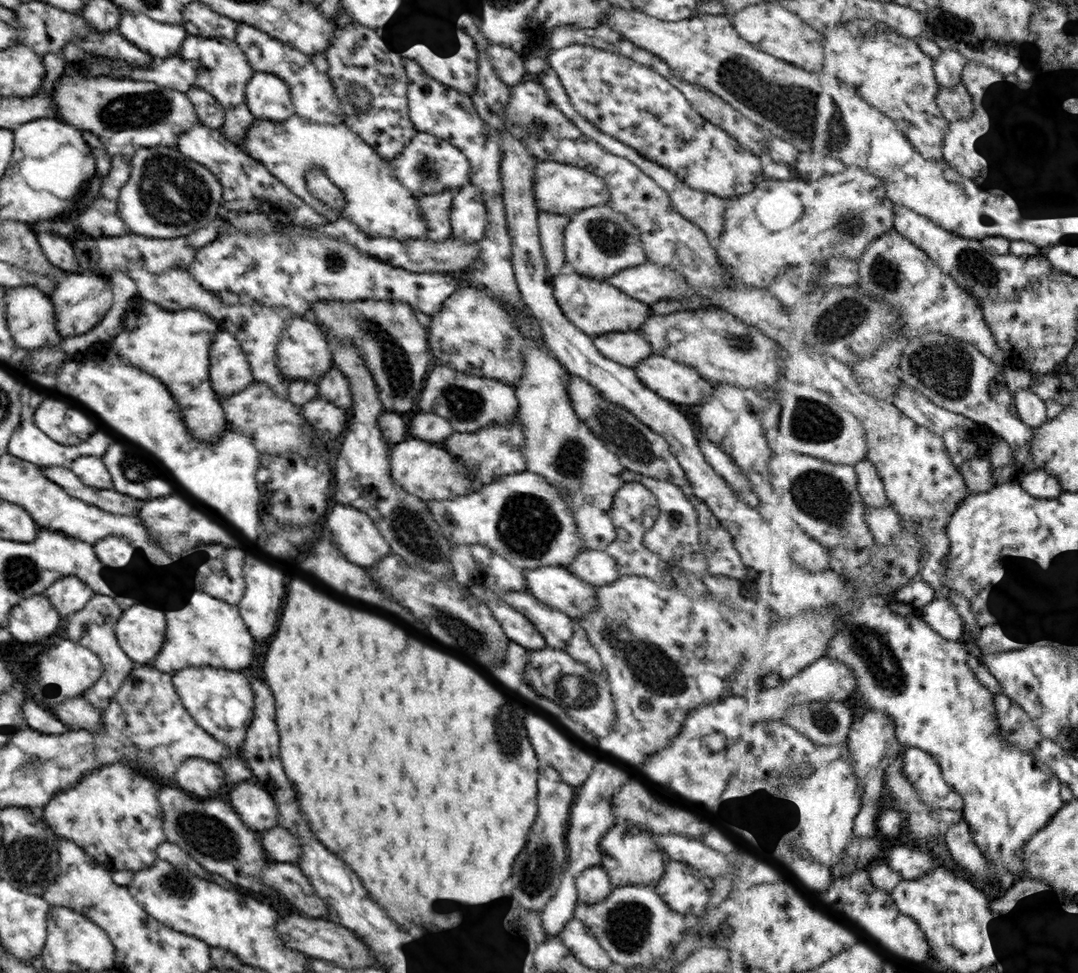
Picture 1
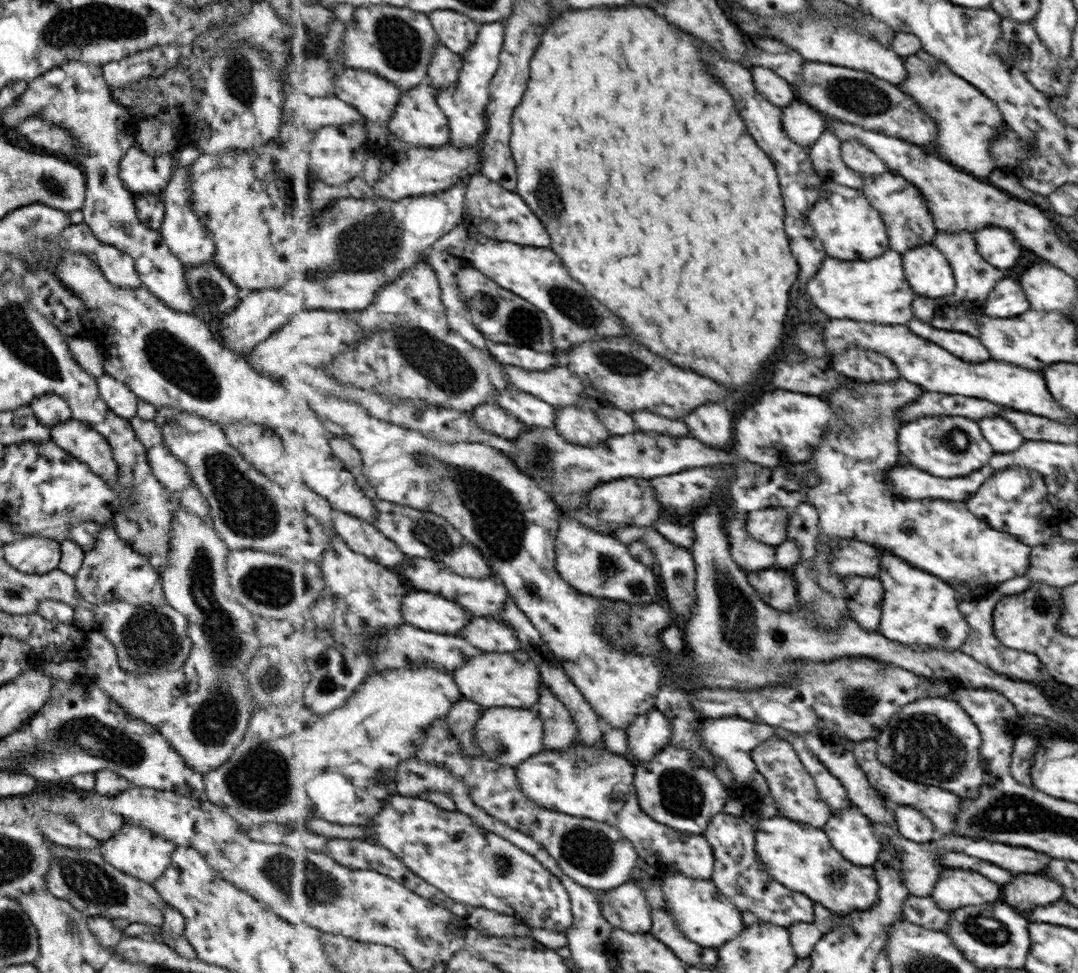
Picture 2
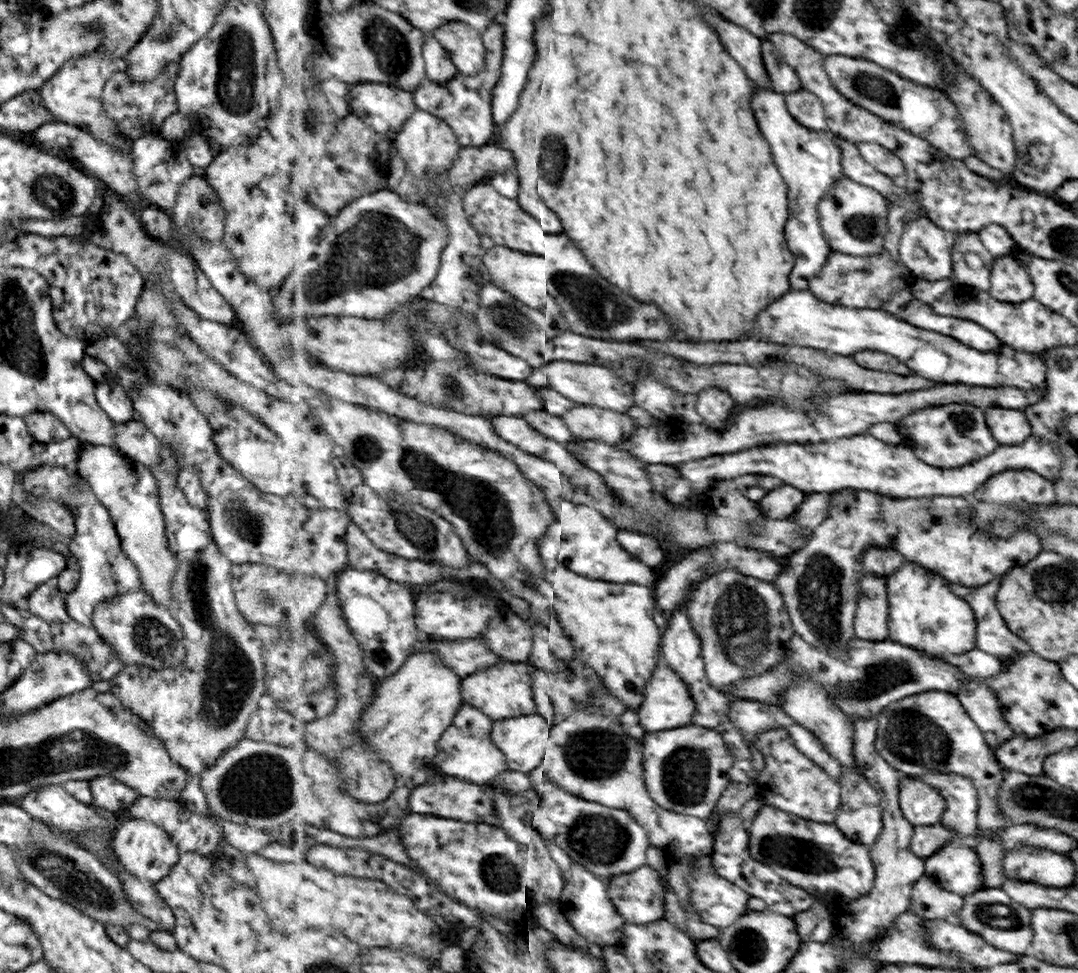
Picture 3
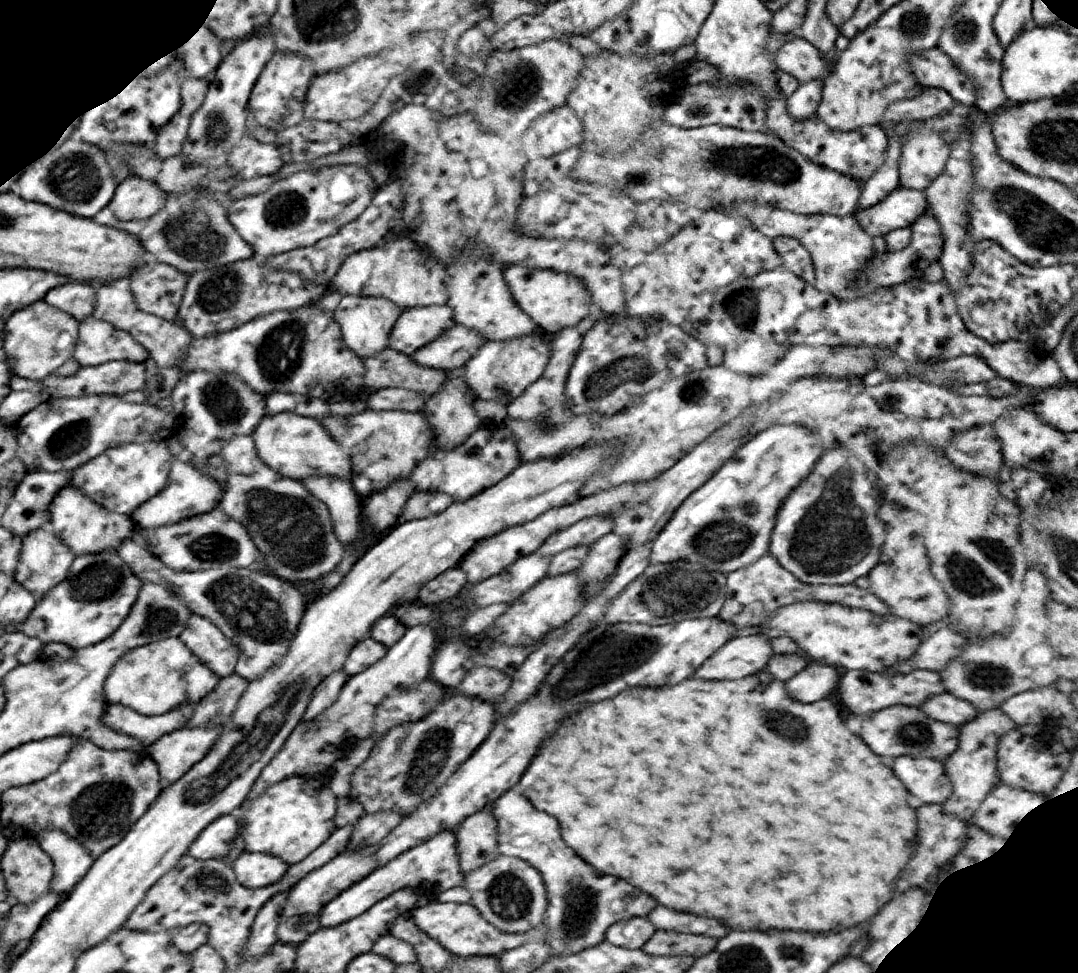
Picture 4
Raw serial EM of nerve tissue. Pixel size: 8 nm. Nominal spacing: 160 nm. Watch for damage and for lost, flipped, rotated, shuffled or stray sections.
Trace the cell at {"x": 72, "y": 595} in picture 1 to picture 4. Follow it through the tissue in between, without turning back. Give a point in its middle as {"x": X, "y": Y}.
{"x": 369, "y": 971}

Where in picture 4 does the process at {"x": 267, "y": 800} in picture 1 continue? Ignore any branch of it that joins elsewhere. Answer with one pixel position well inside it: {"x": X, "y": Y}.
{"x": 631, "y": 935}

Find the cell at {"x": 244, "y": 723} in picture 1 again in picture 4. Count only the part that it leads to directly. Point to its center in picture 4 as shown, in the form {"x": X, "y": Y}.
{"x": 510, "y": 897}

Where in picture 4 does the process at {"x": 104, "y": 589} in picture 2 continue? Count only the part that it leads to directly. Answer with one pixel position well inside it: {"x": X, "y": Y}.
{"x": 859, "y": 153}

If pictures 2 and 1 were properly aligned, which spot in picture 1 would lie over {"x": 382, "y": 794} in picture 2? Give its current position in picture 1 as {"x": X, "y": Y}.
{"x": 727, "y": 202}

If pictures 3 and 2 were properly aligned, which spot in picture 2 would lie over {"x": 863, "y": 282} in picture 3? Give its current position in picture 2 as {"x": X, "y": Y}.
{"x": 863, "y": 294}

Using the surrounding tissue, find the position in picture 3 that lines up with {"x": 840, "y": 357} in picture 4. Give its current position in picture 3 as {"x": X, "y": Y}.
{"x": 241, "y": 362}

